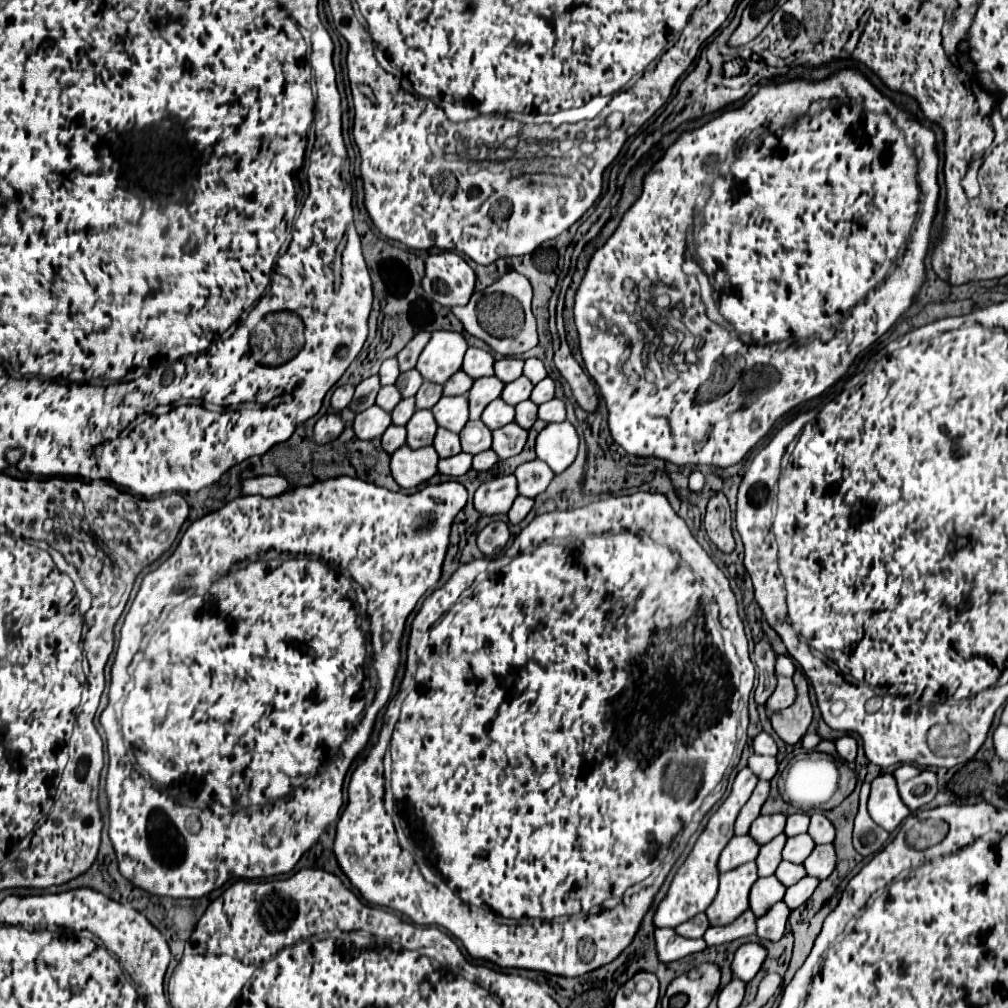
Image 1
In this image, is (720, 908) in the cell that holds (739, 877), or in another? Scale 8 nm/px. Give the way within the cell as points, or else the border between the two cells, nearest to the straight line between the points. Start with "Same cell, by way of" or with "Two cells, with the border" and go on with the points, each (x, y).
Same cell, by way of (732, 895)

